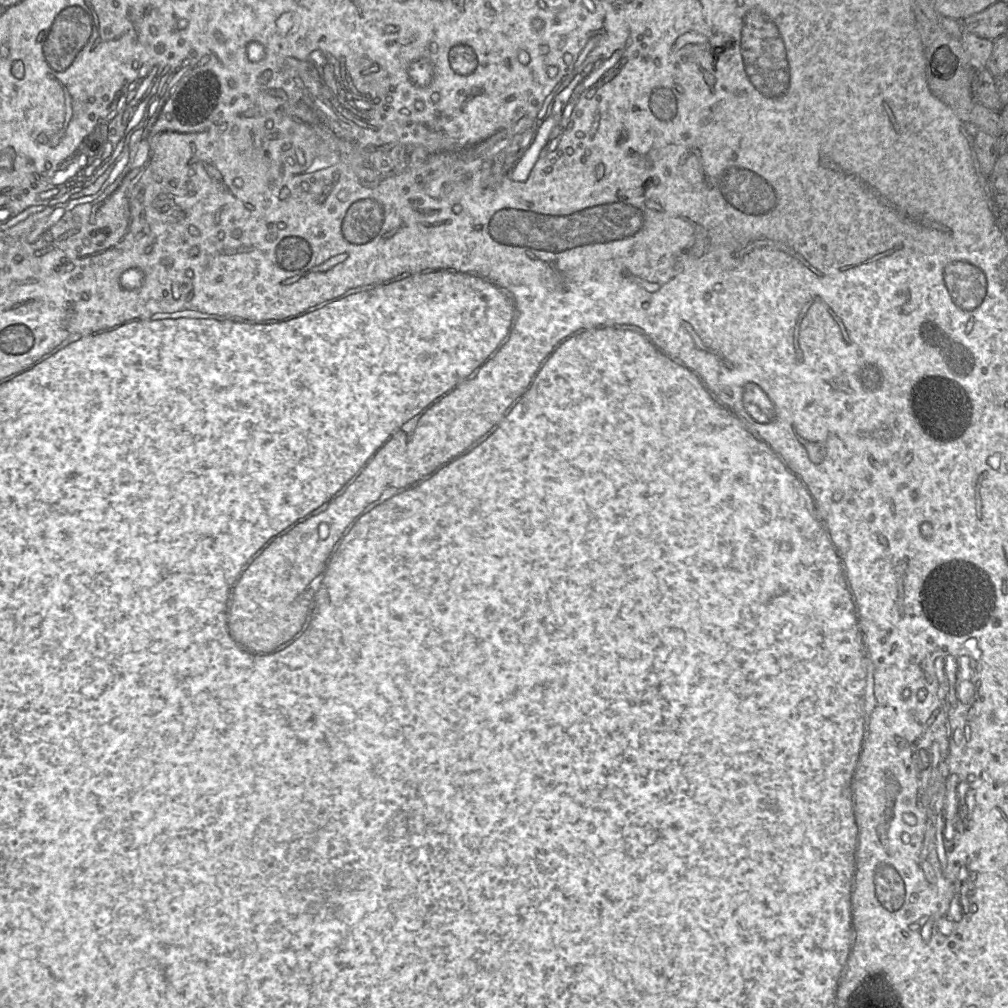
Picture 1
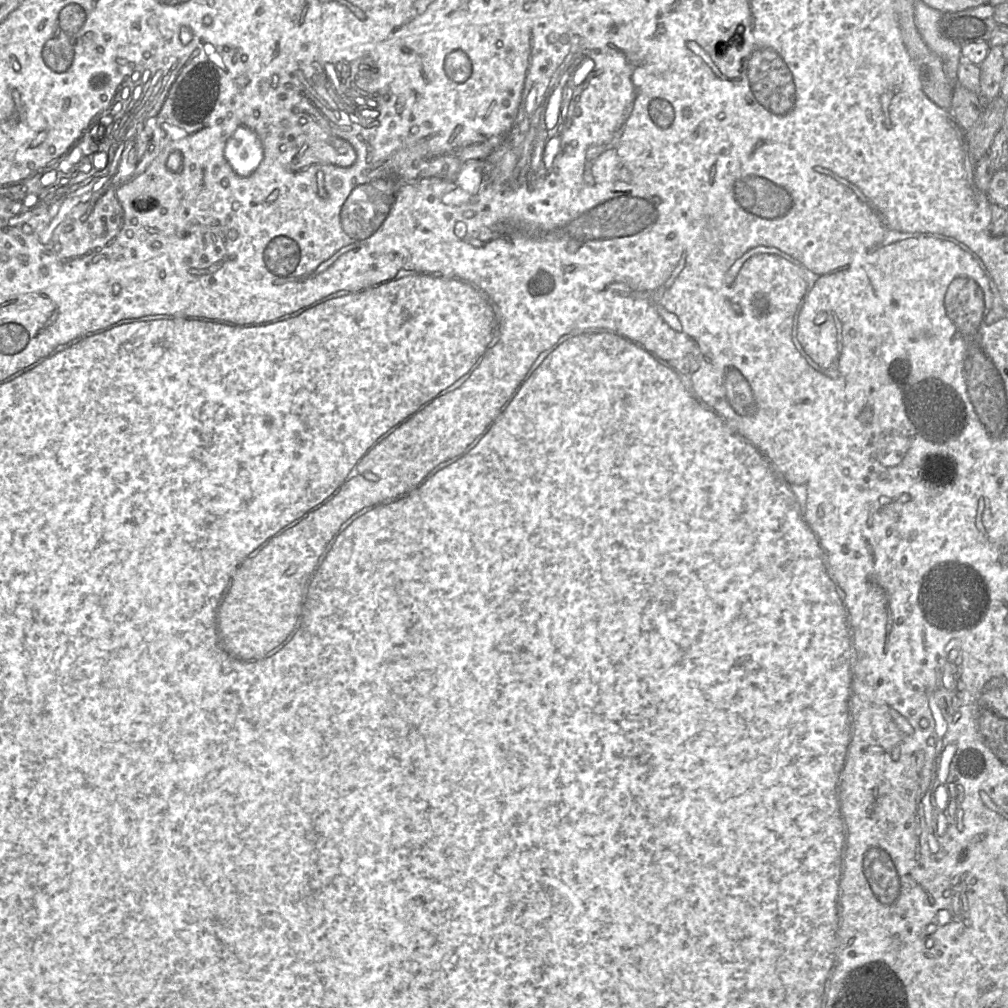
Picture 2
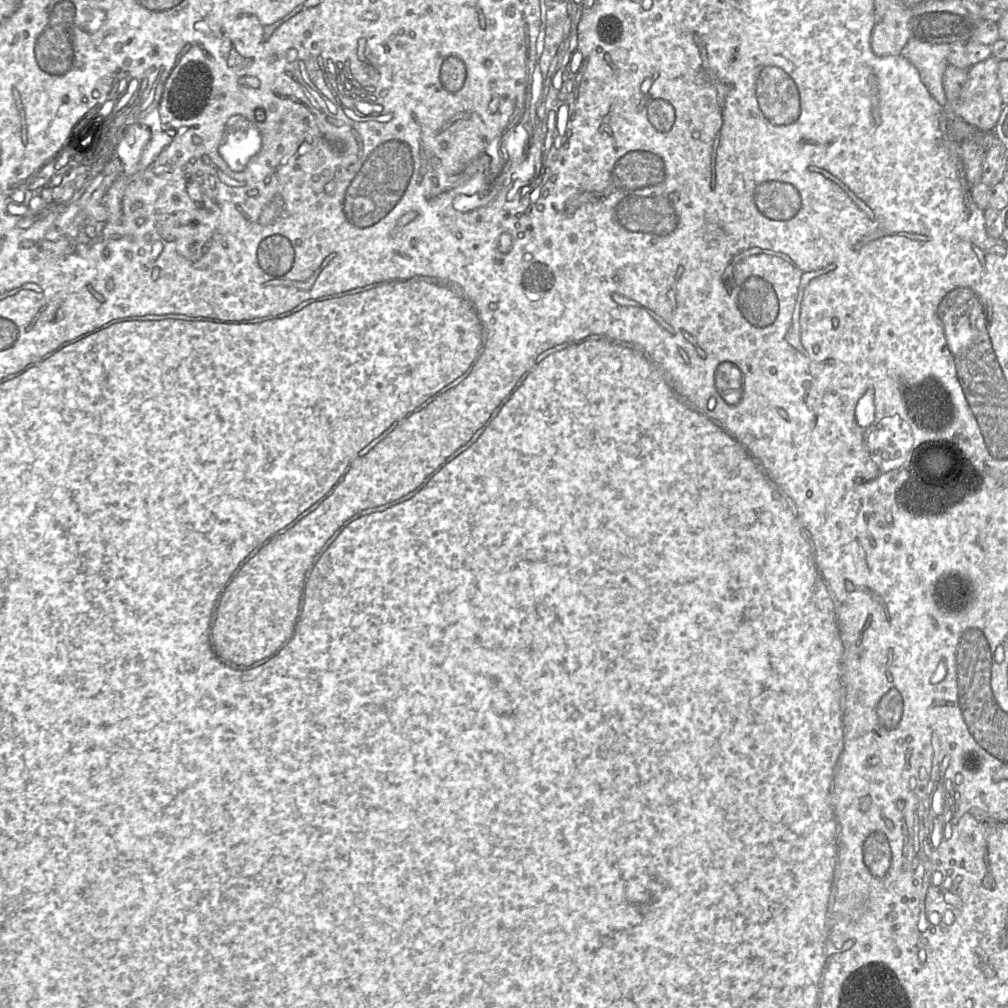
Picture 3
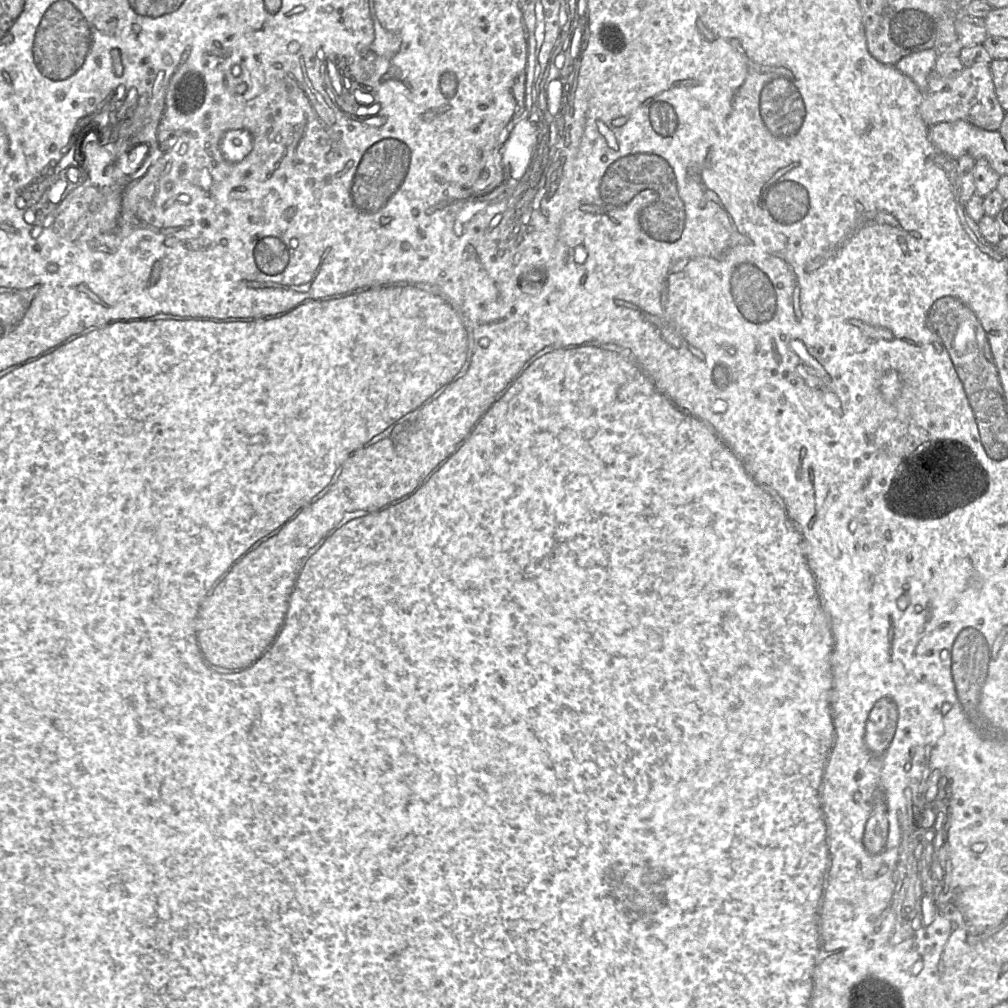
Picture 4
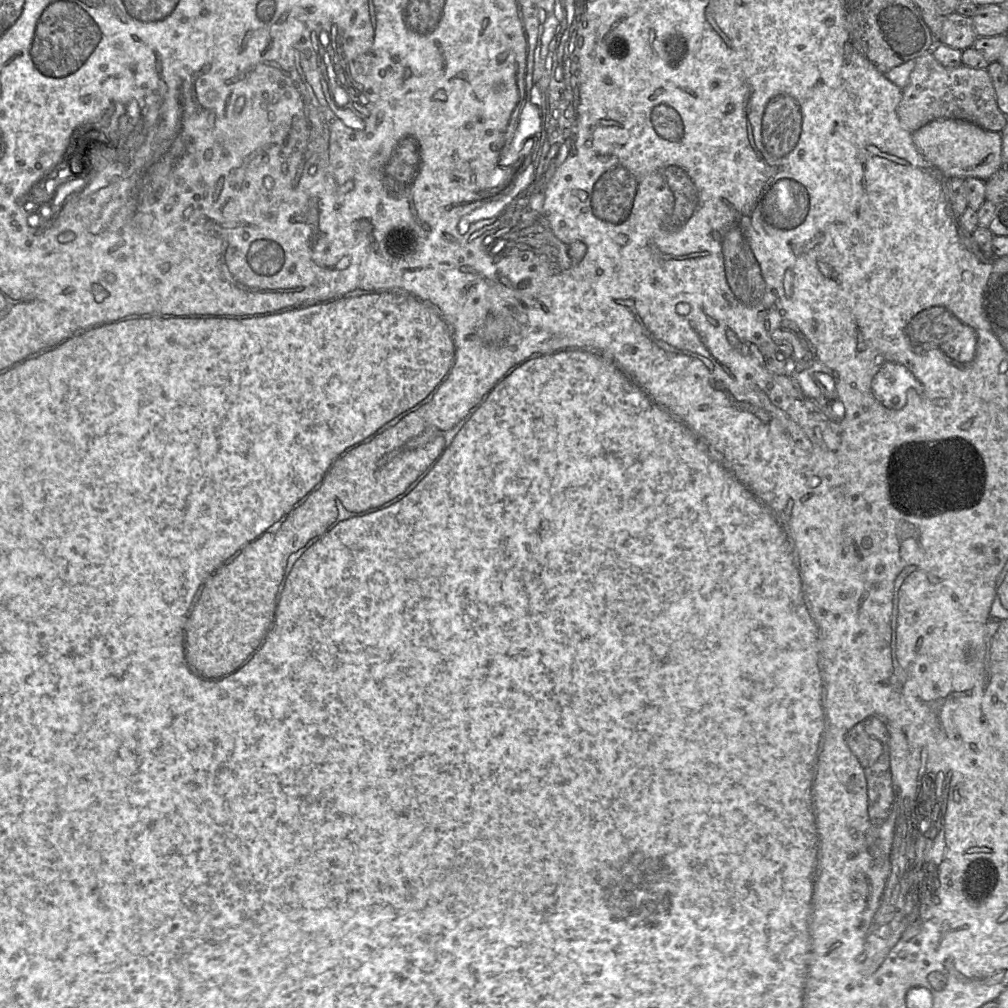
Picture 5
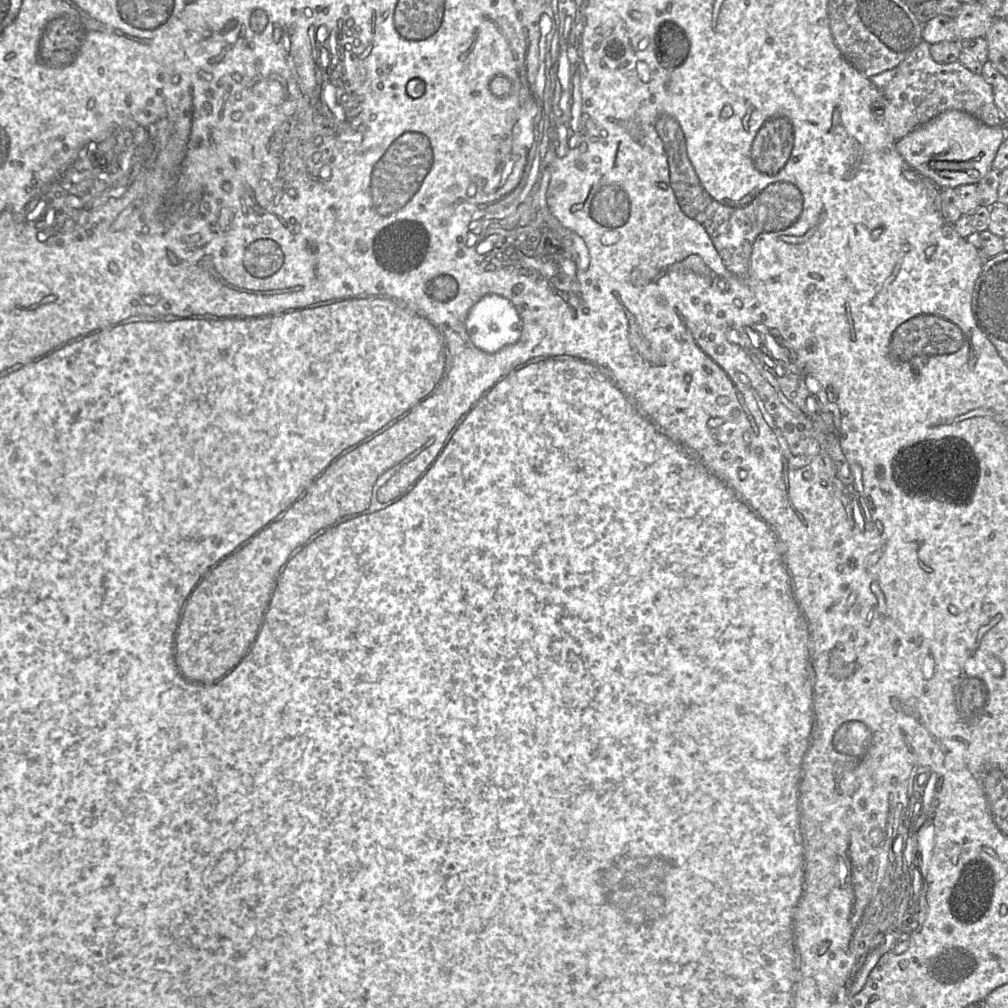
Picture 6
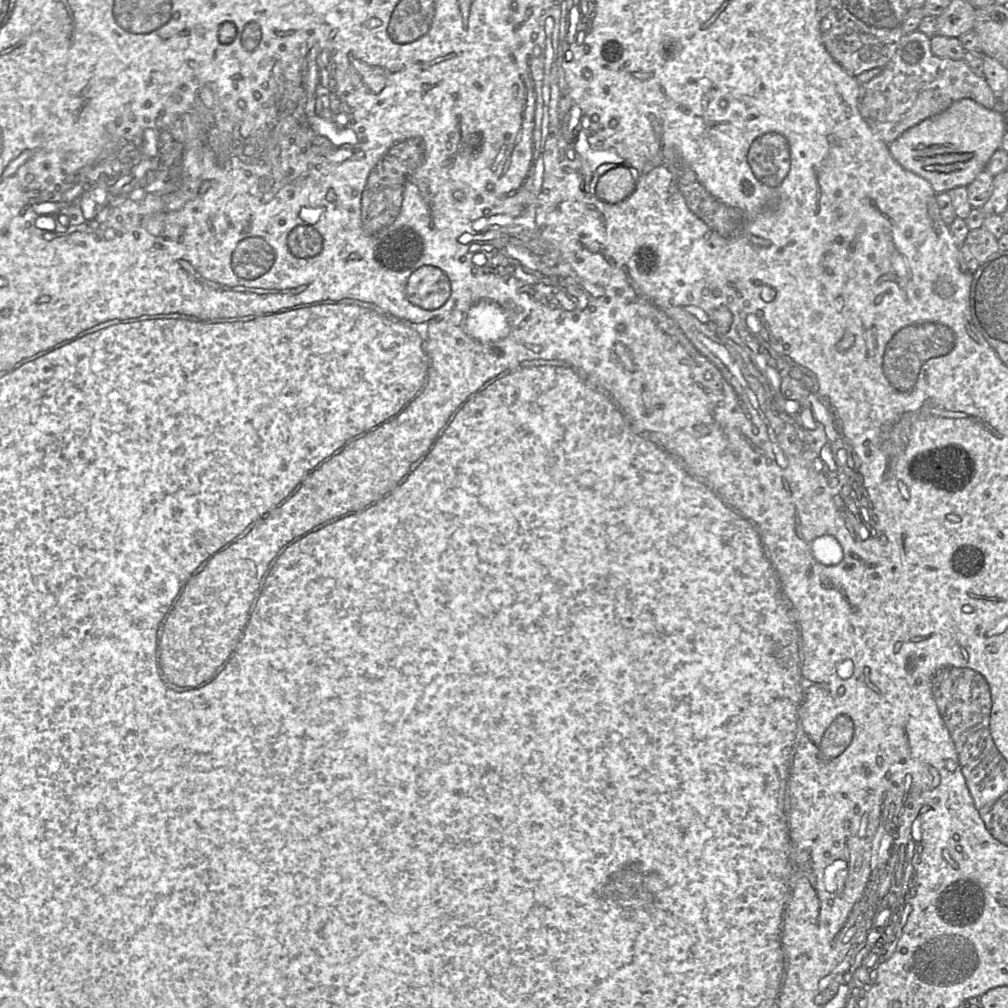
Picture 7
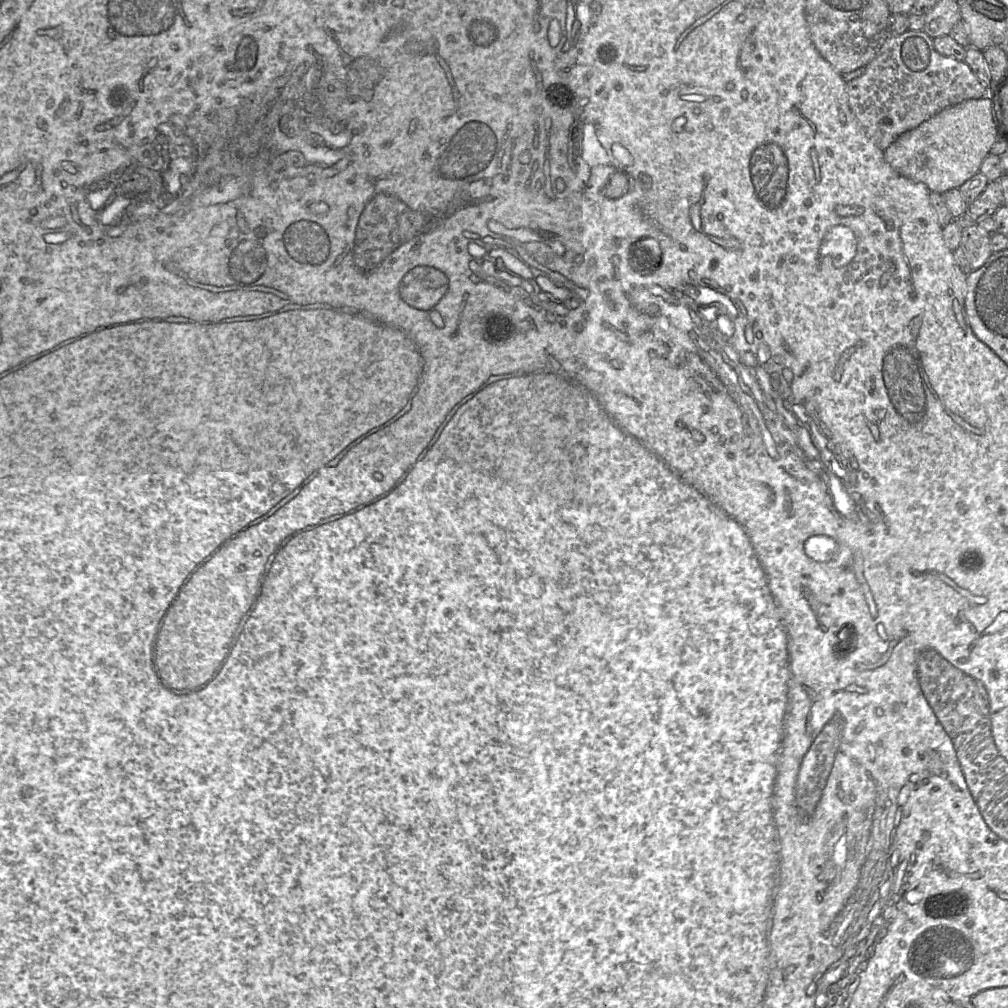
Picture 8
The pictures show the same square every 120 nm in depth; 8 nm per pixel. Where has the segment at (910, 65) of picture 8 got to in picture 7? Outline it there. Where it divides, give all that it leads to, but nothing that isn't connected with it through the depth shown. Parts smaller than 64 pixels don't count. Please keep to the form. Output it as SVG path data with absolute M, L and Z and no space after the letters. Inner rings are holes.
M917 29L903 35L894 55L879 75L861 84L858 107L870 128L889 144L907 129L929 117L940 114L952 103L963 98L970 98L984 107L998 112L1001 108L983 75L974 73L963 59L954 60L935 56L931 50L931 38Z

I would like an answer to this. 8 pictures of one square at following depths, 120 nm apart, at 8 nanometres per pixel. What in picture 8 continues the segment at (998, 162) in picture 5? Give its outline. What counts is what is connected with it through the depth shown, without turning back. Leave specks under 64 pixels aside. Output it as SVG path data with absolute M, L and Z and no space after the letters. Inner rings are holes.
M985 96L965 100L947 107L919 126L903 133L884 150L884 157L898 174L912 181L924 183L930 192L942 194L953 188L958 189L964 182L978 173L995 141L990 101Z

